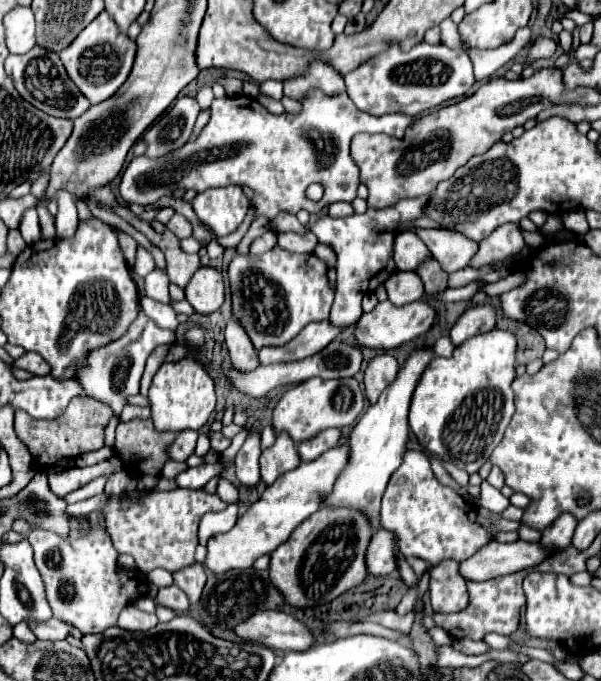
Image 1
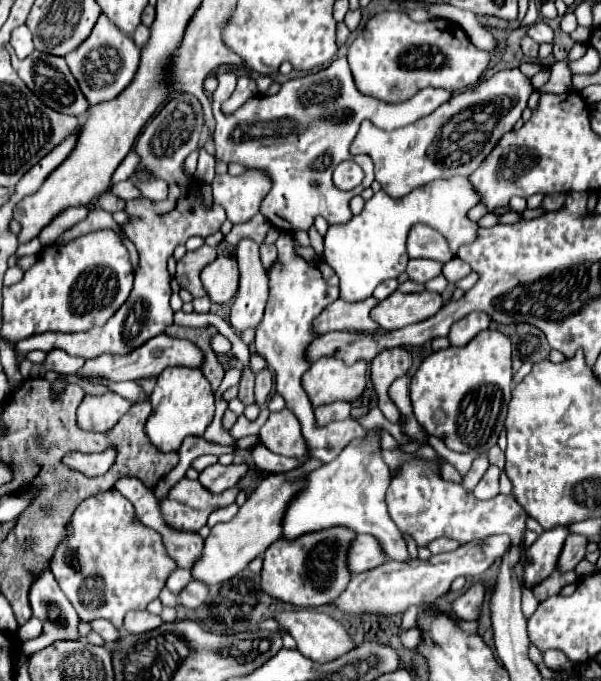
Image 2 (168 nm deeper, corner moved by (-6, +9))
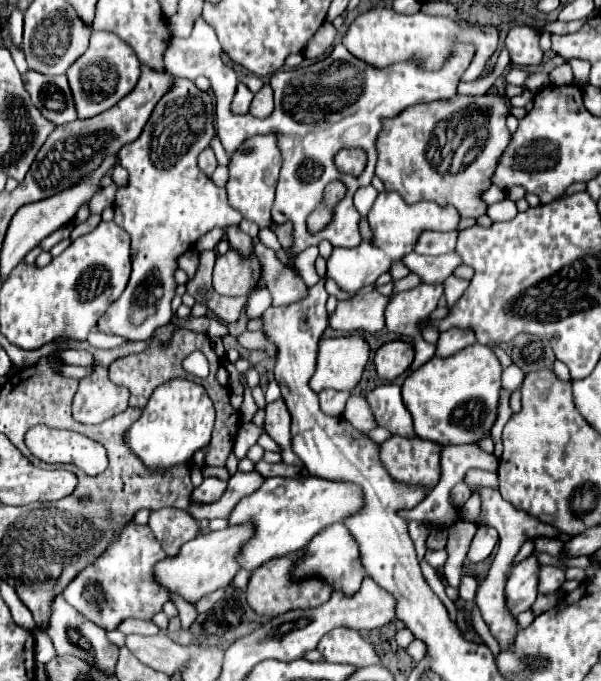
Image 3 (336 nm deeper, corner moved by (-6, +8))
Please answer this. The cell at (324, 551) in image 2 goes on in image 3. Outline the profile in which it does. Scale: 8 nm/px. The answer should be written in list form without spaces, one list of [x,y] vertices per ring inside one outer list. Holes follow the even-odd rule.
[[[302,550],[286,558],[272,558],[270,562],[262,564],[258,570],[252,572],[246,588],[246,596],[254,612],[262,616],[278,616],[296,608],[316,608],[330,598],[334,588],[328,582],[318,582],[318,578],[306,578],[306,582],[290,582],[290,566],[298,562],[298,554],[302,554]]]

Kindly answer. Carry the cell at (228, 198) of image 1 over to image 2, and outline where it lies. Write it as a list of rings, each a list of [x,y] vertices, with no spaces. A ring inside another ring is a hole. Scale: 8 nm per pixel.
[[[246,169],[242,175],[218,175],[212,181],[214,201],[226,209],[232,223],[246,223],[258,211],[260,203],[270,191],[272,181],[258,169]]]

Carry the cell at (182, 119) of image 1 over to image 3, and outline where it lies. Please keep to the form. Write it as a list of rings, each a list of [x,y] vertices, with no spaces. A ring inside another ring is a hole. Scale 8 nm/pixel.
[[[178,78],[172,90],[156,104],[150,120],[144,126],[144,132],[136,142],[124,144],[118,150],[118,162],[128,170],[130,182],[128,186],[118,188],[114,202],[114,222],[124,228],[132,236],[132,276],[124,290],[124,294],[110,304],[106,314],[98,322],[98,330],[112,336],[122,336],[126,340],[148,340],[152,332],[160,326],[166,326],[172,318],[170,300],[174,298],[176,282],[176,258],[184,254],[194,242],[210,232],[212,228],[234,226],[242,220],[242,216],[228,204],[226,190],[214,186],[214,182],[198,168],[198,154],[210,144],[214,138],[214,102],[208,92],[202,92],[194,86],[194,82],[186,78]]]

